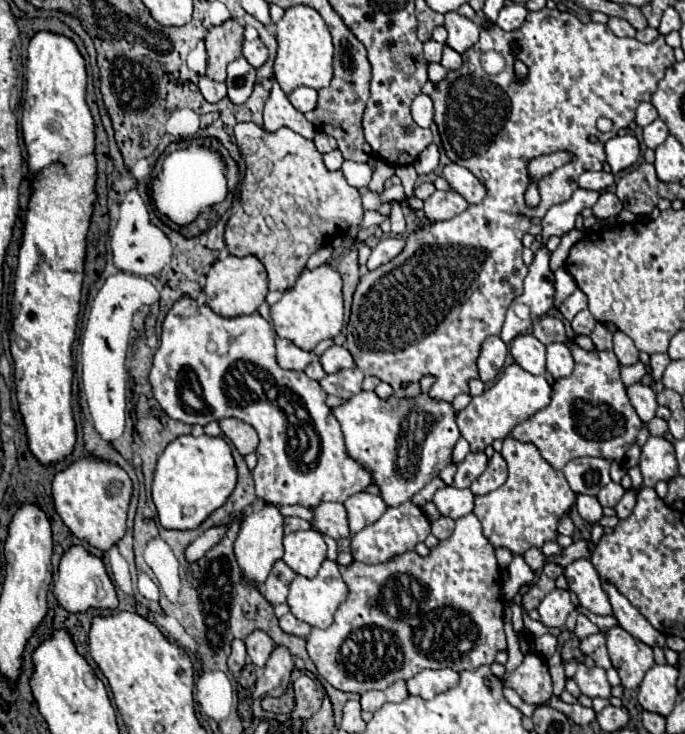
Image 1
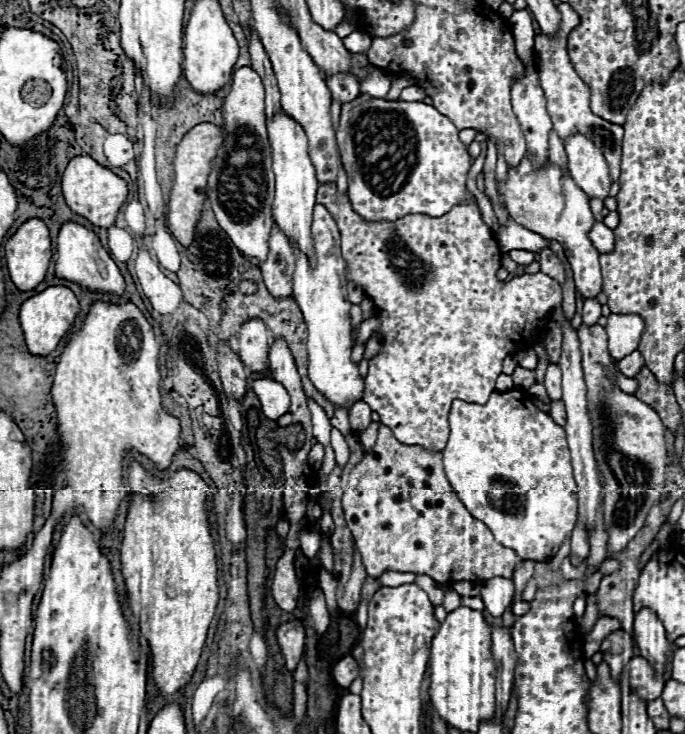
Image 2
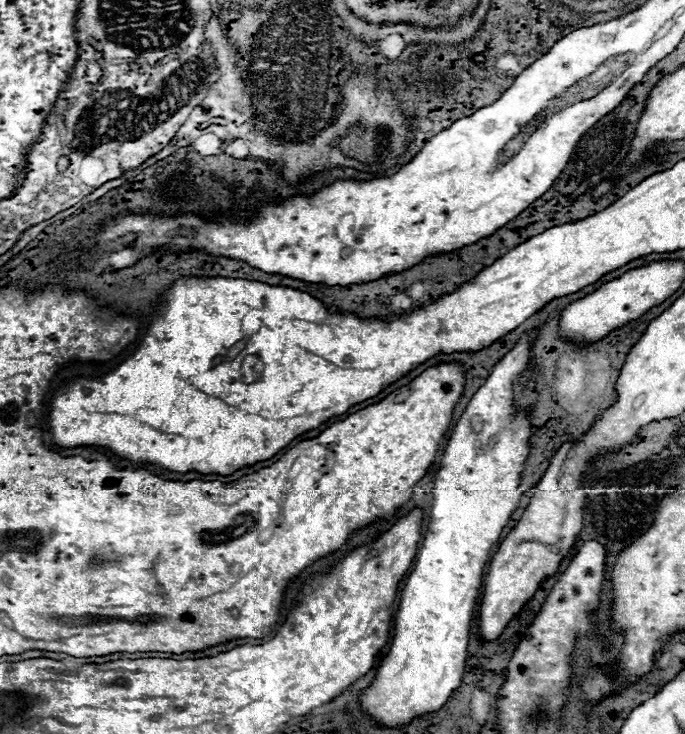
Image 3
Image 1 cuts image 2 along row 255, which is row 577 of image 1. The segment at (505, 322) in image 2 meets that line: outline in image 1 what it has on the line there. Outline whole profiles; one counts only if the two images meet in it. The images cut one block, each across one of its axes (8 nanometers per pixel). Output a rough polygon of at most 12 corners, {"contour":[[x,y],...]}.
{"contour":[[474,514],[426,558],[340,566],[306,648],[342,692],[506,648]]}

